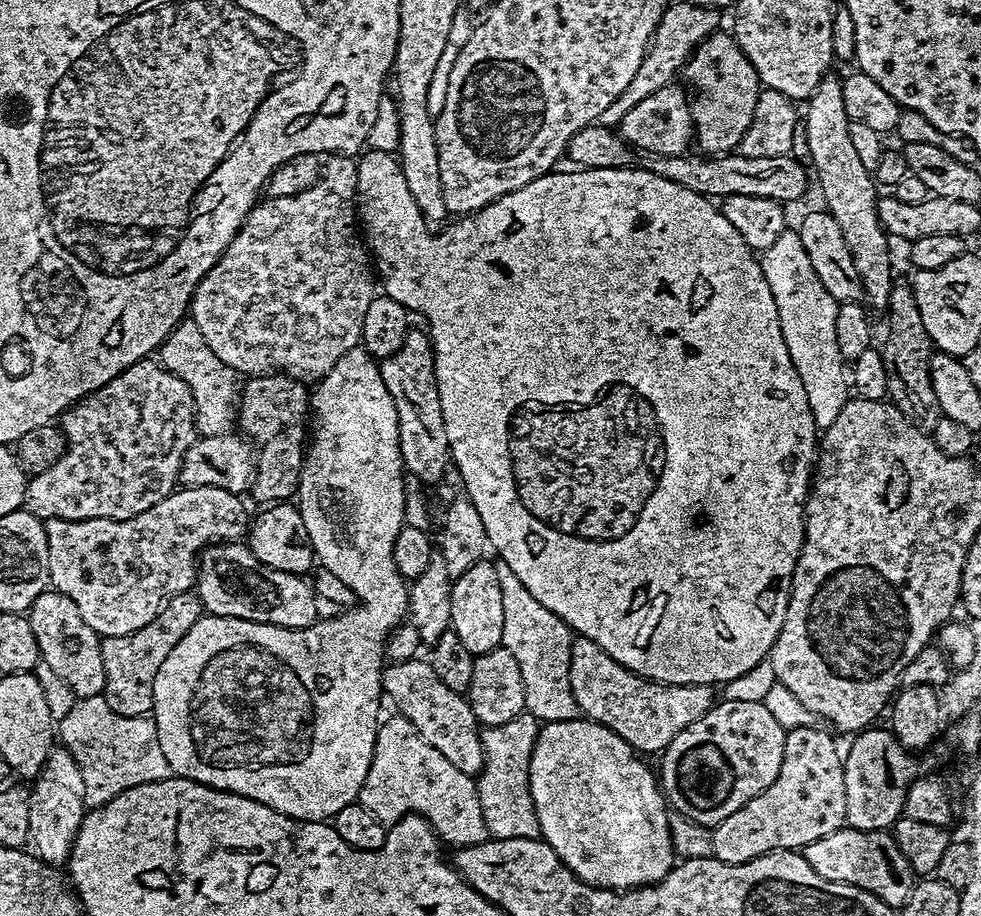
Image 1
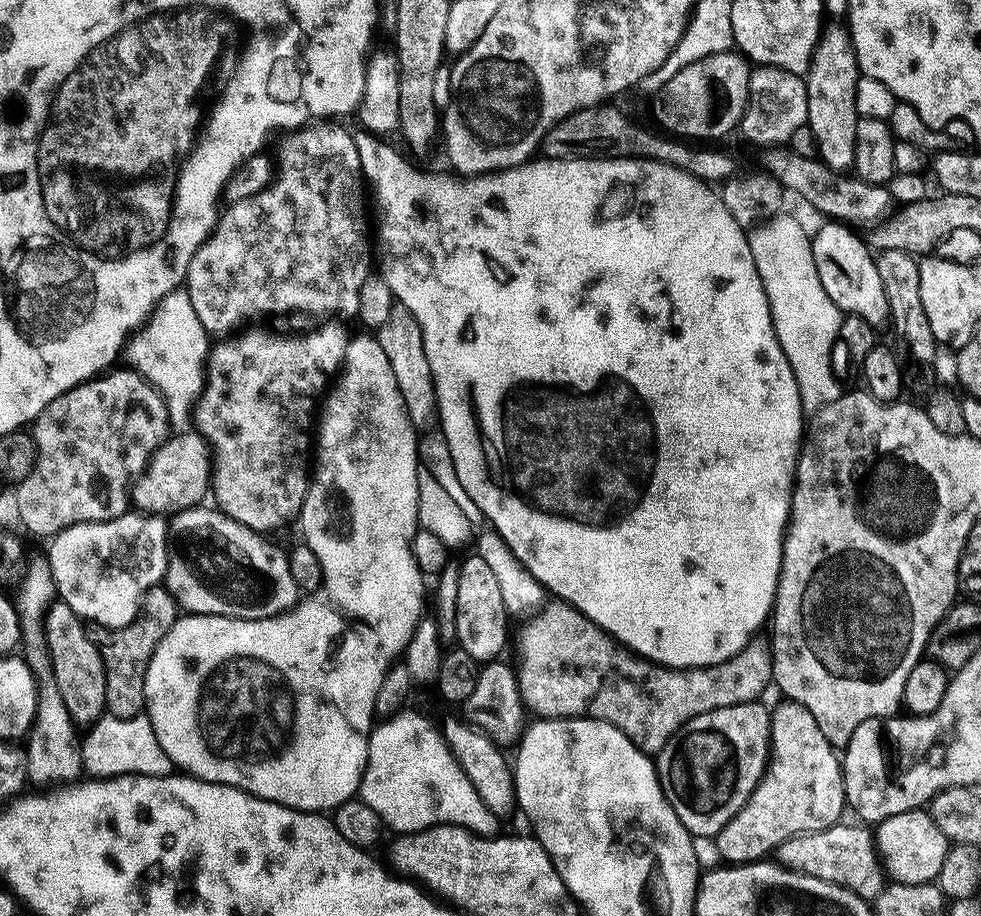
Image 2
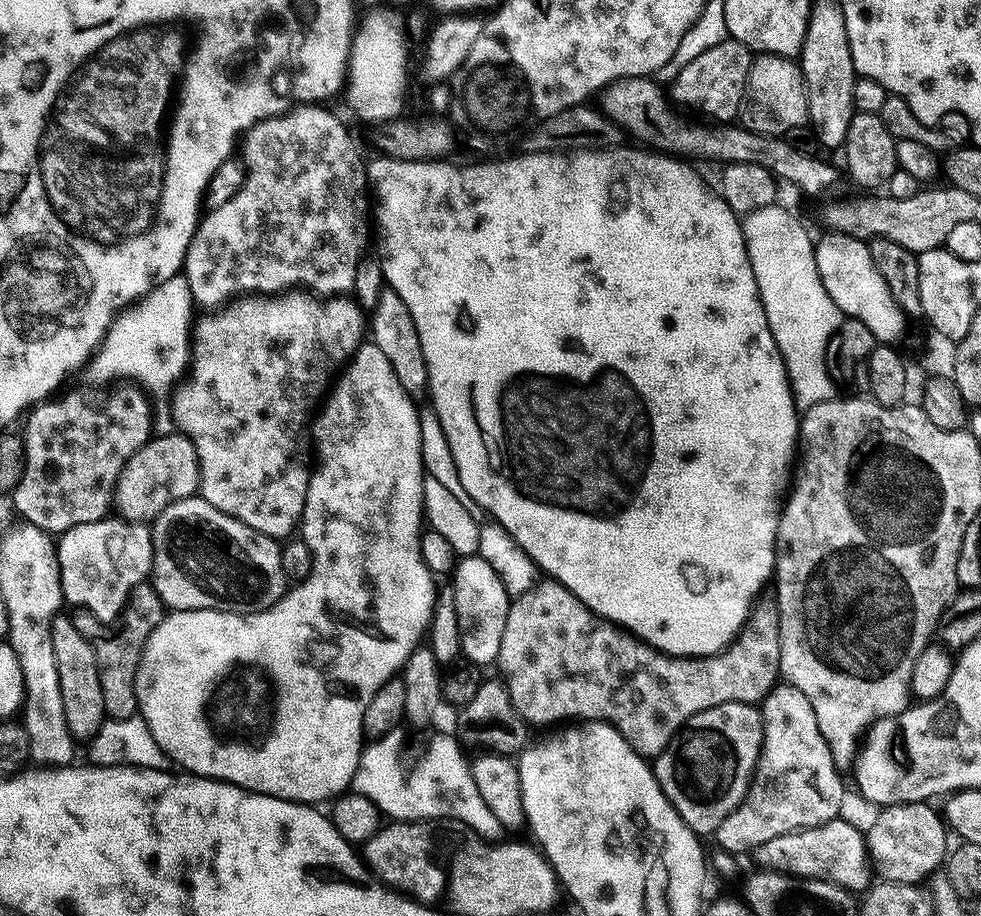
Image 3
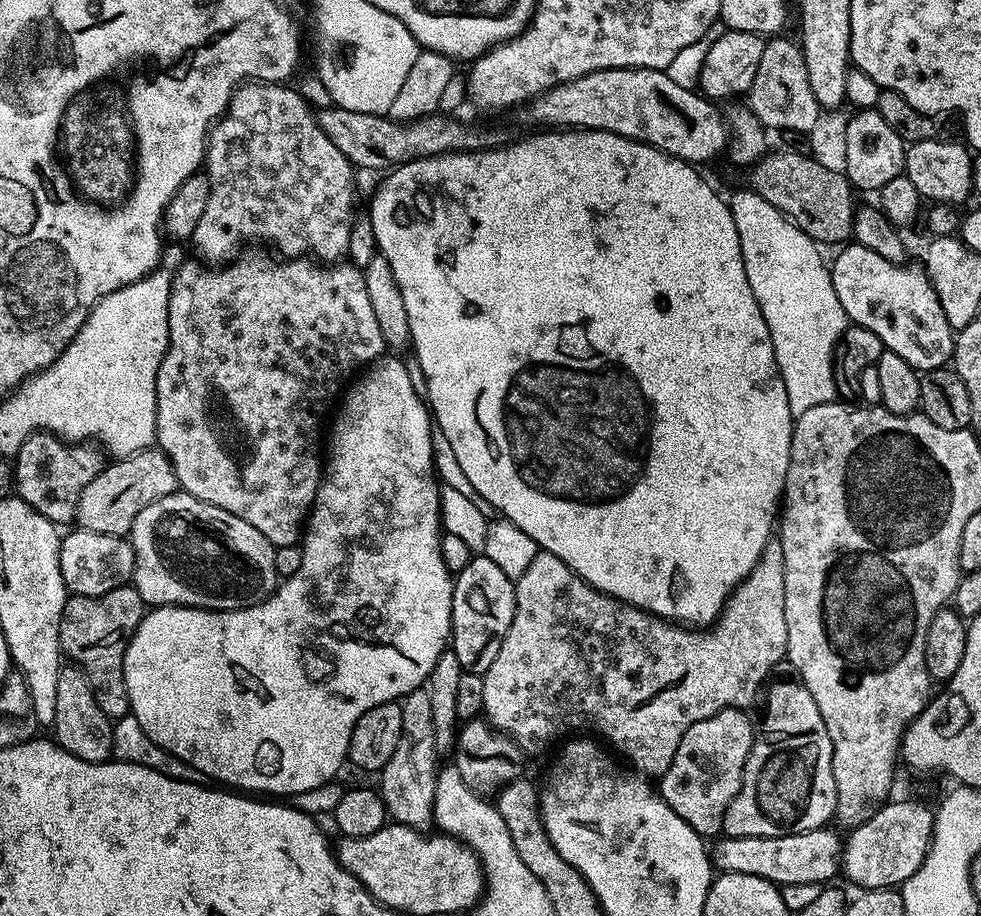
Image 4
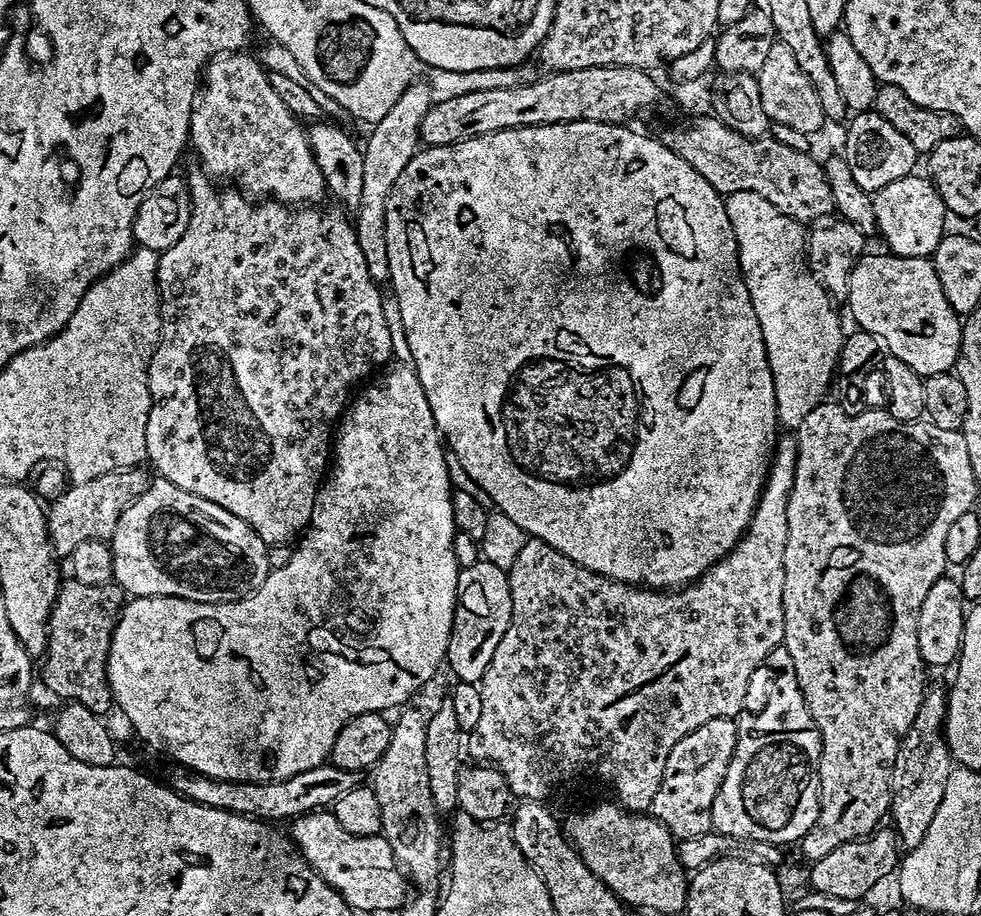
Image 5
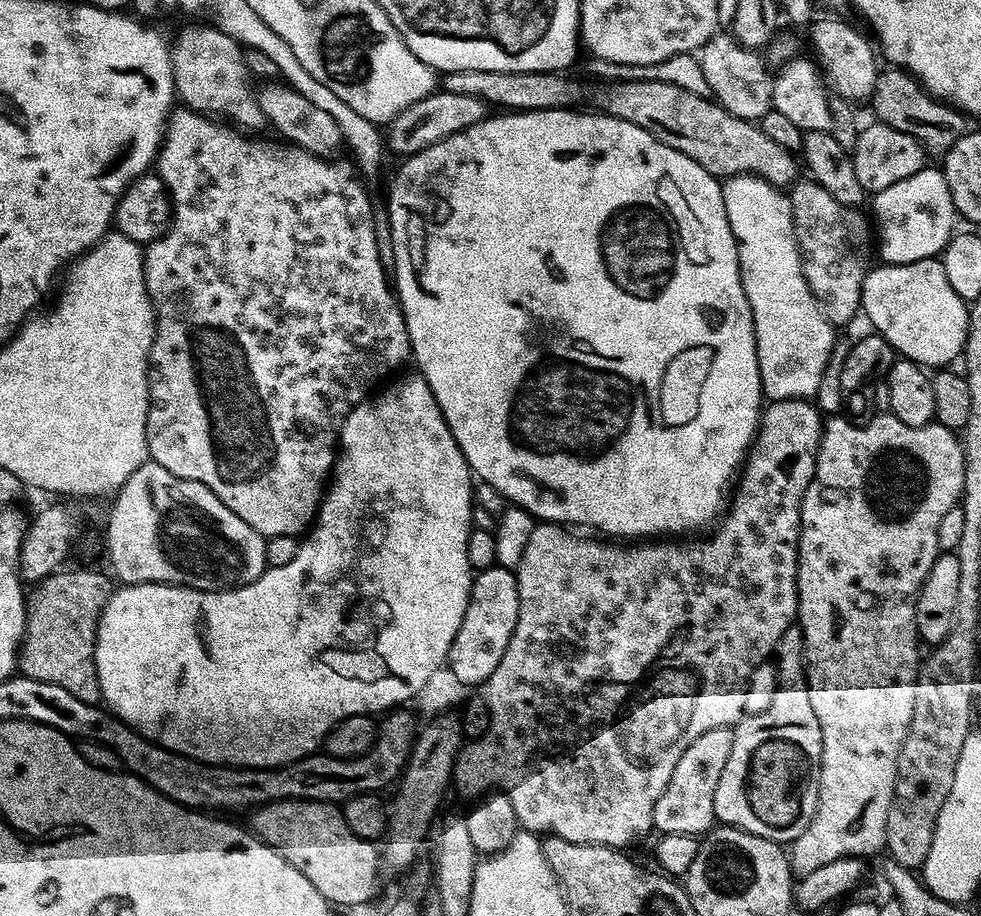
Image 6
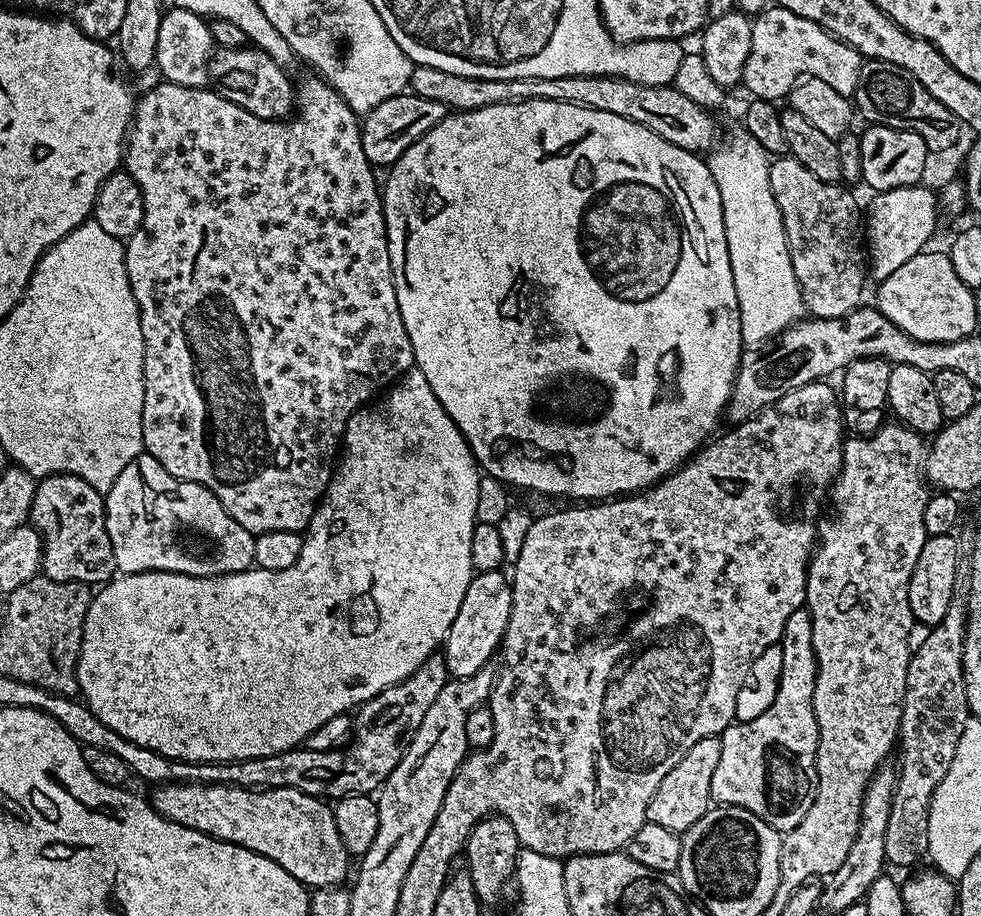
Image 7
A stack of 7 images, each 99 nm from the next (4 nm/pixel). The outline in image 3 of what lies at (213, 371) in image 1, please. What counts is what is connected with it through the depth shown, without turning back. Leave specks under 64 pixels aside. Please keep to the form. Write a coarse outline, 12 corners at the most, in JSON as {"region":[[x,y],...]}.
{"region":[[183,274],[113,319],[87,361],[98,383],[169,399],[190,364]]}

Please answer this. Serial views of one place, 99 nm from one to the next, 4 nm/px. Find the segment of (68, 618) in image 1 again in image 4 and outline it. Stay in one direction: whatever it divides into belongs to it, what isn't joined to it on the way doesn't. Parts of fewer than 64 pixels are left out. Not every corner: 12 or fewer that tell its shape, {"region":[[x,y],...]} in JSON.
{"region":[[61,667],[55,743],[86,762],[113,755],[113,721],[83,668]]}

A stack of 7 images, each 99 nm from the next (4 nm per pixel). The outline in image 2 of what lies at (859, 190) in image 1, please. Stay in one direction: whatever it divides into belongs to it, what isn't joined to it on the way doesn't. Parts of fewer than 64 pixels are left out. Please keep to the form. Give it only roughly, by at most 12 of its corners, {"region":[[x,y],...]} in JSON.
{"region":[[825,27],[806,73],[807,131],[828,169],[854,165],[861,78],[847,27]]}

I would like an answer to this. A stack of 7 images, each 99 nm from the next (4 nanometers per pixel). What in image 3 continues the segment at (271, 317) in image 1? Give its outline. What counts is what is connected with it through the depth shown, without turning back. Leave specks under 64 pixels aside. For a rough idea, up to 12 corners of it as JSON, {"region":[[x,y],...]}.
{"region":[[316,102],[243,133],[184,255],[193,301],[348,294],[370,176]]}

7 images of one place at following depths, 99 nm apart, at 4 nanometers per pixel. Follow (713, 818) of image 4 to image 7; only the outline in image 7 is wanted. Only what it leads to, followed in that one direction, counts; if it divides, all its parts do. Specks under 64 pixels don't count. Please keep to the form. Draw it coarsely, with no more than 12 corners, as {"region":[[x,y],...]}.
{"region":[[719,736],[658,782],[646,821],[682,834],[713,803]]}

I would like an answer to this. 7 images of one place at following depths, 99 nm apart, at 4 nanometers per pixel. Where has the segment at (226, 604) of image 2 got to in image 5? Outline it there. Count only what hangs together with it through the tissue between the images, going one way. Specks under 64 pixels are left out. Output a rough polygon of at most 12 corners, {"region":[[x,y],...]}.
{"region":[[159,478],[118,518],[112,580],[132,598],[257,592],[269,545]]}

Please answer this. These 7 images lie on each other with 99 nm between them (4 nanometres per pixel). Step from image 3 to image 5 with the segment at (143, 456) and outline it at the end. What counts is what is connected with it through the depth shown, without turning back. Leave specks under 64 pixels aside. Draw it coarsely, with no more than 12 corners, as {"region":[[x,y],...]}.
{"region":[[143,467],[72,484],[47,505],[55,555],[111,541],[148,489]]}

